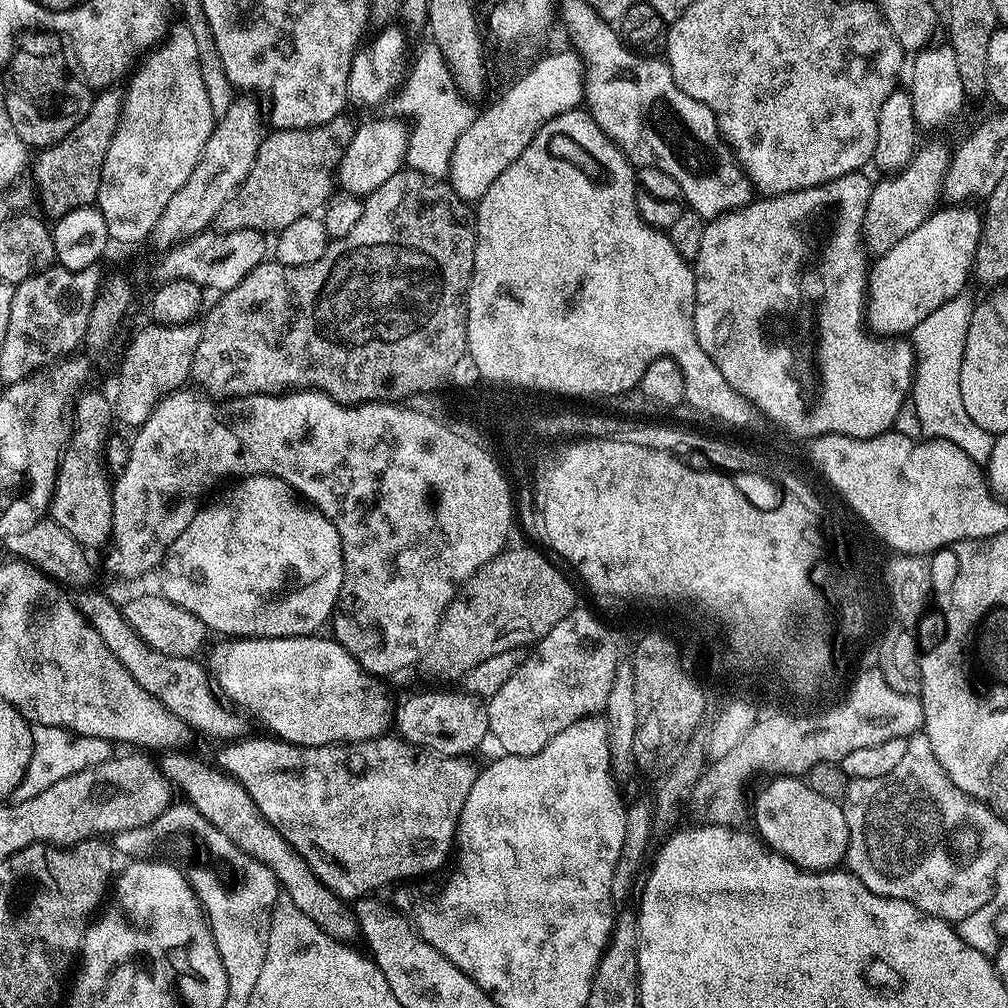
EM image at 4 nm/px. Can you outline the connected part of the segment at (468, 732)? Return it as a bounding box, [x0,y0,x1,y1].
[394,692,489,757]

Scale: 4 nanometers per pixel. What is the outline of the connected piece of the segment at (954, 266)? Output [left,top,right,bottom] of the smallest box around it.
[866,206,982,338]

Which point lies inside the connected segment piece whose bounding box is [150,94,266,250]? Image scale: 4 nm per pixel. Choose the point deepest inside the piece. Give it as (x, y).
(236, 136)

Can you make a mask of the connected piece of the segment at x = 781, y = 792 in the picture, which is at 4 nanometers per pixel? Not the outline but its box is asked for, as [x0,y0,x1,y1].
[754,776,848,872]

